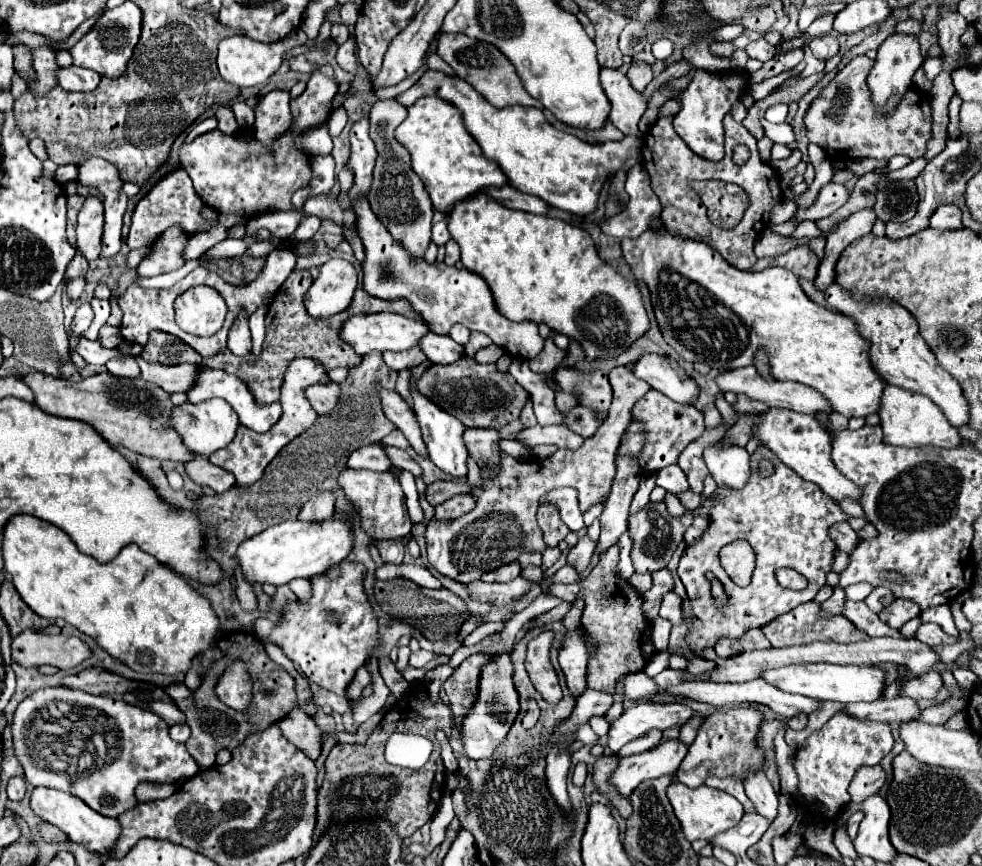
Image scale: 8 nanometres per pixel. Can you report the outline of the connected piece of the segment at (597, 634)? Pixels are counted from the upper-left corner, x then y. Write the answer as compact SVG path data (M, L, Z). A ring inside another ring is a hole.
M612 545L600 555L596 567L592 567L590 575L586 575L580 583L552 584L548 594L556 597L574 597L582 595L586 601L582 613L582 625L588 633L598 641L596 657L588 661L588 689L612 693L614 683L624 673L634 673L644 669L650 657L650 641L646 639L650 623L640 611L640 595L632 589L630 583L616 579L616 563L618 563L618 545Z

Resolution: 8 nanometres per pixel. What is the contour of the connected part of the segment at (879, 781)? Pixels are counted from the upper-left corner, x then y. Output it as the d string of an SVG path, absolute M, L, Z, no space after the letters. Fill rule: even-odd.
M880 765L874 767L860 767L850 783L850 797L852 801L866 799L868 795L874 795L880 791L880 787L886 783L886 771Z

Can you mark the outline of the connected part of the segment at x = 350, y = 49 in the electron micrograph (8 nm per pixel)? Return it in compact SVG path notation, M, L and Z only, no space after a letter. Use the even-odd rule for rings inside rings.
M354 35L348 37L348 41L346 41L344 45L338 47L336 63L338 63L346 73L358 75L360 65L358 65L358 55L356 55L356 37L354 37Z

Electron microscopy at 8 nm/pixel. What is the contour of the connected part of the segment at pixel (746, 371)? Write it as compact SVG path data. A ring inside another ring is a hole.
M742 367L742 369L732 369L732 371L724 371L716 377L716 385L720 387L722 393L732 391L732 393L746 393L750 399L762 401L768 407L784 407L784 409L794 409L800 413L816 413L816 411L826 411L832 413L832 409L828 407L828 403L824 403L824 399L820 399L818 391L812 391L812 387L804 387L802 383L790 383L790 381L774 381L774 379L766 379L758 373L758 369L752 367Z

